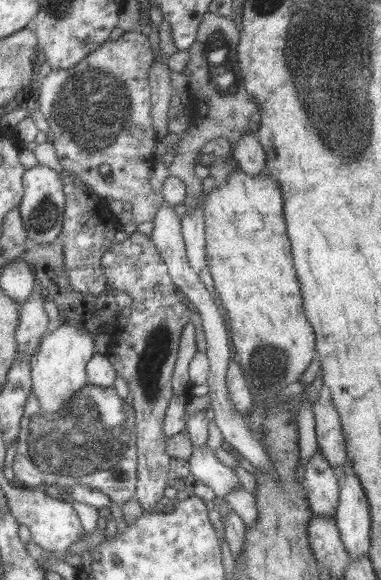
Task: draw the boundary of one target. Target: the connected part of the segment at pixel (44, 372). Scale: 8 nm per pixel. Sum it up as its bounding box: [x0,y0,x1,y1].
[32,322,95,412]

